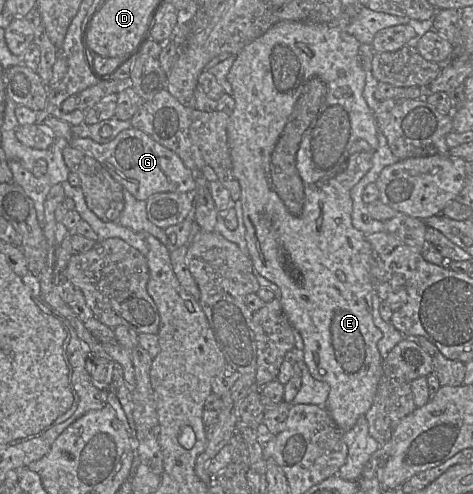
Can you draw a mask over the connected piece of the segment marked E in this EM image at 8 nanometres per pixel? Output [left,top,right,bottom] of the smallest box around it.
[227,20,383,432]

